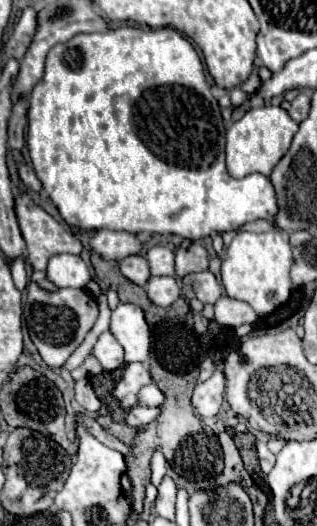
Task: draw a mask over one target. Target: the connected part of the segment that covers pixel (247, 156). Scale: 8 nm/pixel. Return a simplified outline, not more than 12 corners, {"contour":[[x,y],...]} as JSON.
{"contour":[[281,106],[227,130],[227,172],[269,176],[297,128]]}

